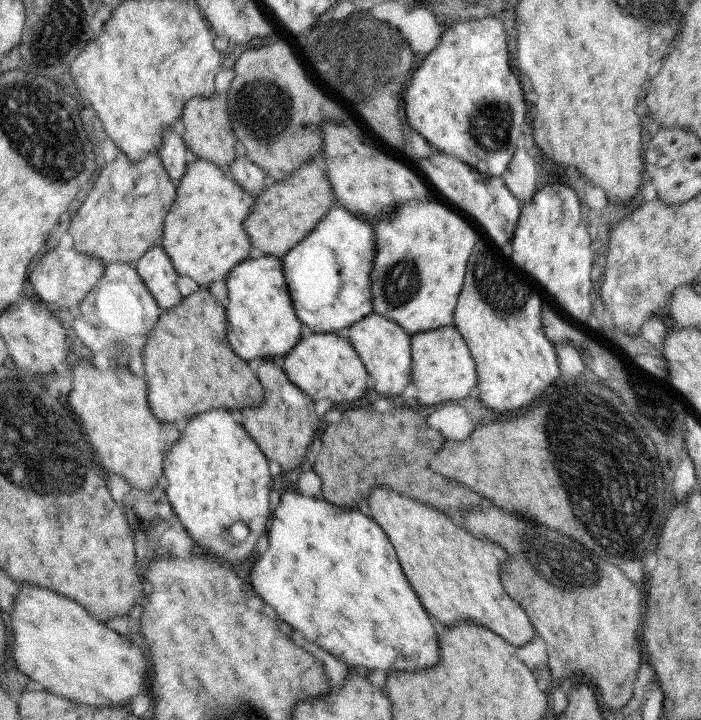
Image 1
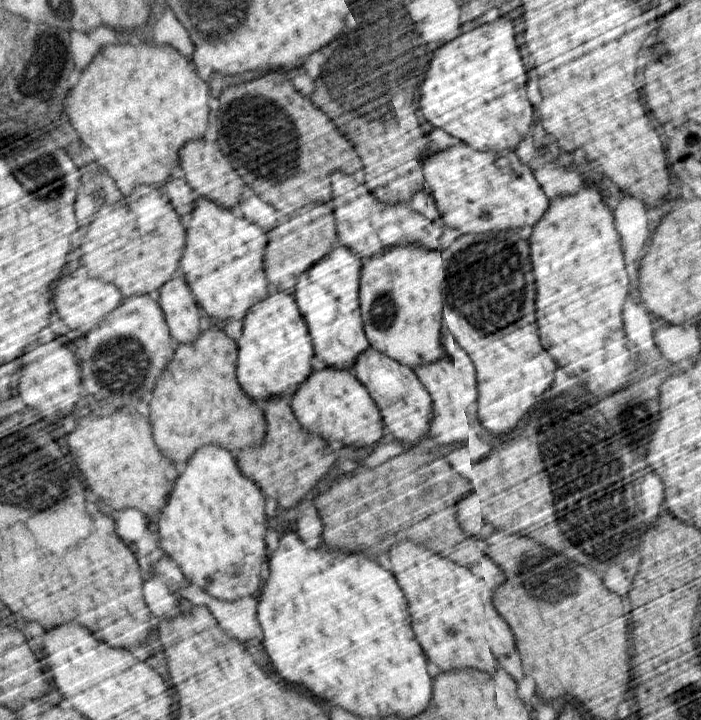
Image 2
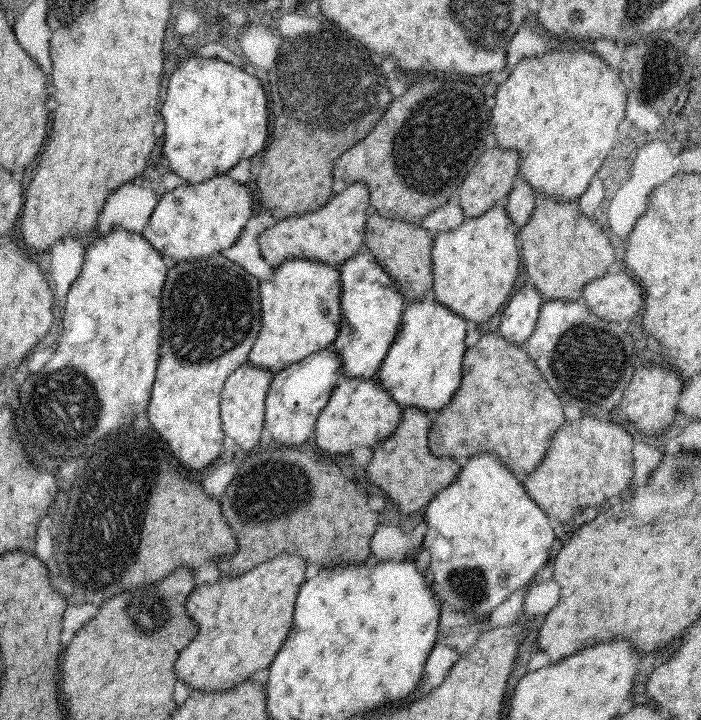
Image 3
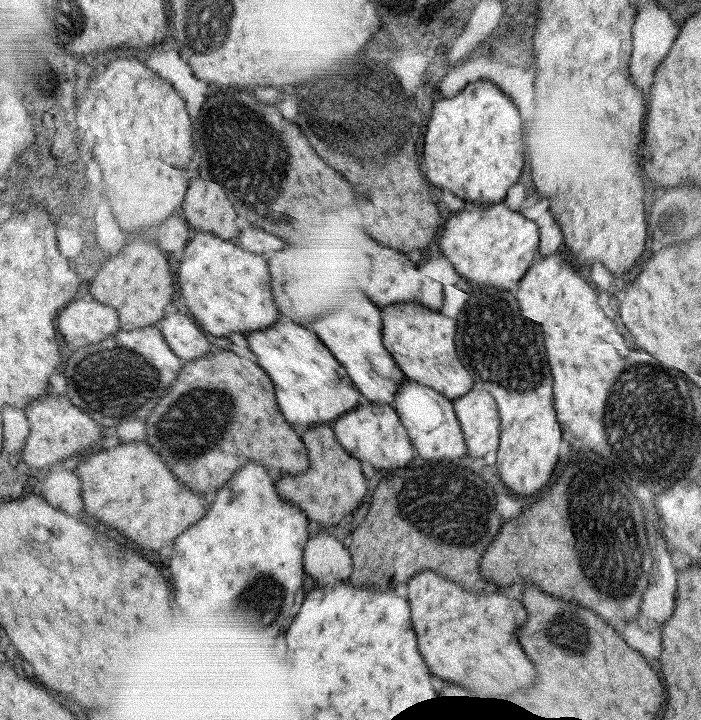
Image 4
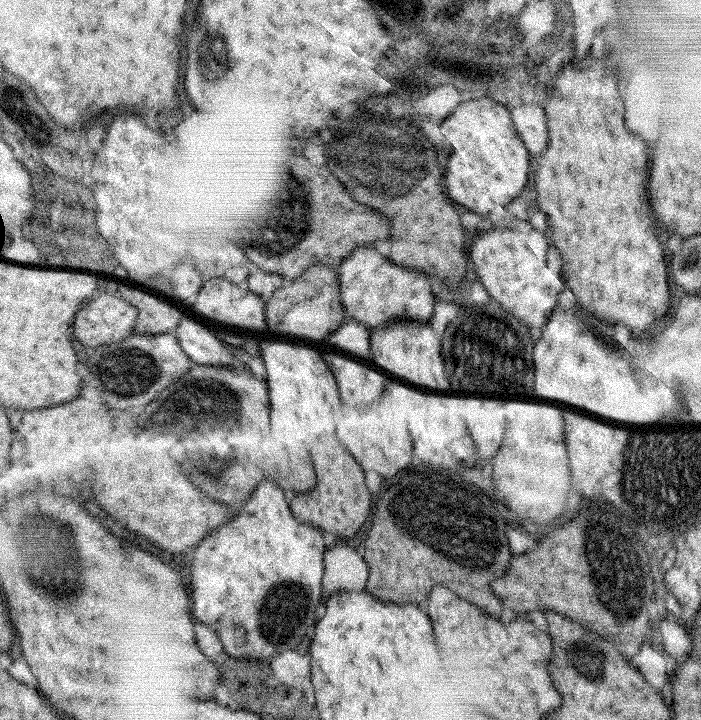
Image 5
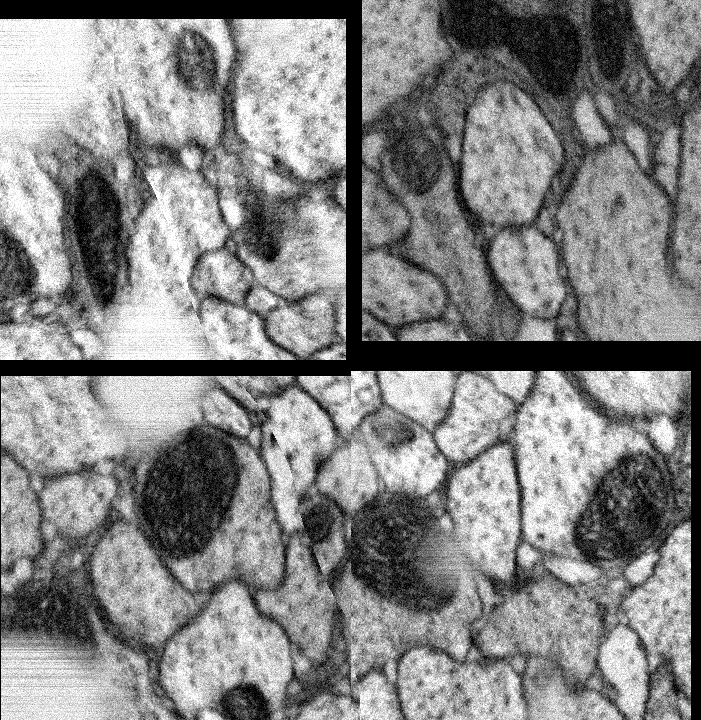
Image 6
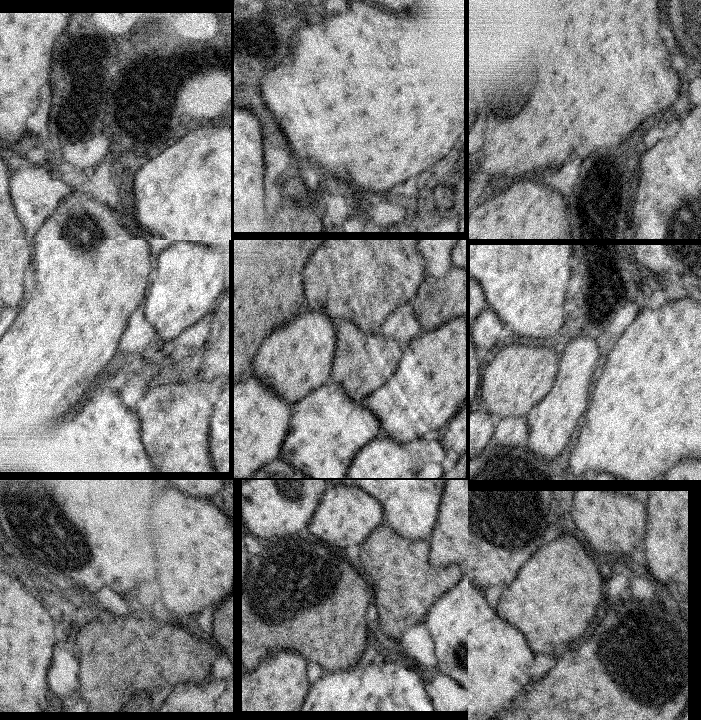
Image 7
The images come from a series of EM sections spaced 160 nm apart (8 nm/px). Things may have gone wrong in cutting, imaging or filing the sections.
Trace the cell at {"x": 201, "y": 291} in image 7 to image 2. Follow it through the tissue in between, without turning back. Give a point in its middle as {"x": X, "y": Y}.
{"x": 475, "y": 192}

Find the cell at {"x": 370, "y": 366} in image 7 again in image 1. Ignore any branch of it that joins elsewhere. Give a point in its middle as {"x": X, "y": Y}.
{"x": 284, "y": 215}

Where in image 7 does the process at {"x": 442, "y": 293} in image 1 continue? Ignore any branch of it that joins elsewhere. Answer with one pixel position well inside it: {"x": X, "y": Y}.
{"x": 249, "y": 428}

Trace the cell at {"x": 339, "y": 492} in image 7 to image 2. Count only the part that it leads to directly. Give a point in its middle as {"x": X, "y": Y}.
{"x": 326, "y": 391}

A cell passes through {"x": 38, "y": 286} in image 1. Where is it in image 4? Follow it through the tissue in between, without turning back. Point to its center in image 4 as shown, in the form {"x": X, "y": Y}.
{"x": 88, "y": 323}

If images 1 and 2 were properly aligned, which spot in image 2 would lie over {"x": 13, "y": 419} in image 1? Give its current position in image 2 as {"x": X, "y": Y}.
{"x": 15, "y": 433}

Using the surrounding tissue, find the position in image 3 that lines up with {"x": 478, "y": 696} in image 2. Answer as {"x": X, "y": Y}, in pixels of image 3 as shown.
{"x": 225, "y": 683}

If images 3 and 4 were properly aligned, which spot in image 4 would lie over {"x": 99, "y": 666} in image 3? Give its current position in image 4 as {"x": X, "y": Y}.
{"x": 615, "y": 666}

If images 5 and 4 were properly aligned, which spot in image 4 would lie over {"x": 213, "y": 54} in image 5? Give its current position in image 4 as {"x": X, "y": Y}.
{"x": 213, "y": 27}

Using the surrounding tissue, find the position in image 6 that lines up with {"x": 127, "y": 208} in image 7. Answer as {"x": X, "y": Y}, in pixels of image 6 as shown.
{"x": 576, "y": 186}

